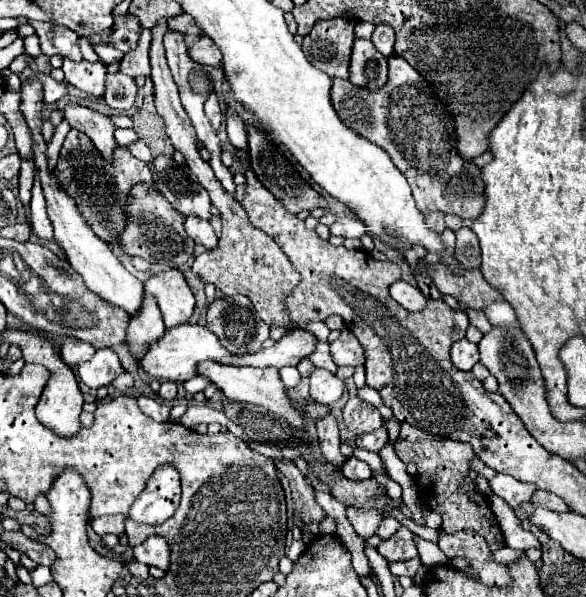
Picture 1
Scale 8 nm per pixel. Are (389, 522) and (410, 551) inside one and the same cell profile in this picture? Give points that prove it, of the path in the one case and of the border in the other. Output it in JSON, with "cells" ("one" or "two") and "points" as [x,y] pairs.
{"cells":"two","points":[[383,540],[393,537],[403,527]]}

